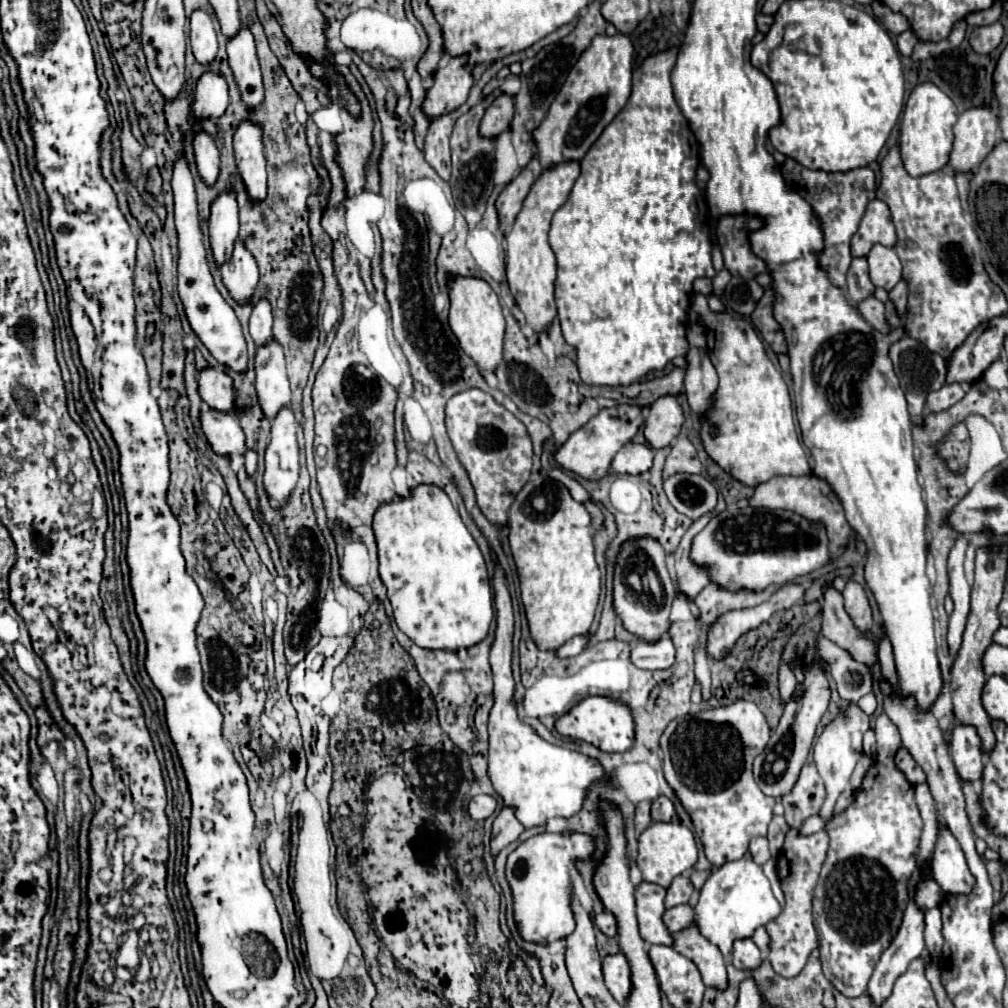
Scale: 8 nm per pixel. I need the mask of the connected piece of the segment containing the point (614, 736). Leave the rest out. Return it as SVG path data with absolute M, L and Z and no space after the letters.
M588 696L556 722L556 730L562 736L590 742L606 752L624 752L624 750L632 748L634 724L632 724L632 714L628 712L628 708L624 708L624 704L612 702L610 698Z

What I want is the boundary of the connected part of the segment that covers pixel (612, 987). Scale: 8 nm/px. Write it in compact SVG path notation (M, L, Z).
M622 952L614 954L614 956L606 956L602 960L602 970L604 970L604 982L606 982L608 990L624 1006L632 992L632 980L630 980L632 970L630 970L626 956Z

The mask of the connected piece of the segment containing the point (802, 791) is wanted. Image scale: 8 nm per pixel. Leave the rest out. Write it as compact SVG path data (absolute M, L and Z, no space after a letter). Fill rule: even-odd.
M812 762L804 764L792 792L782 796L786 822L798 828L808 816L814 816L820 812L824 798L826 798L826 788L816 772L816 766Z

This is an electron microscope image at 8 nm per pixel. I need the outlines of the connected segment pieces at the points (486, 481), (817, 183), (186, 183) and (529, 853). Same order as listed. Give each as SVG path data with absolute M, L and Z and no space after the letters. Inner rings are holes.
M472 388L448 400L446 428L458 460L466 468L476 490L482 514L496 526L508 526L508 508L512 506L516 492L528 482L532 468L532 442L526 426L504 406L496 404L488 392Z
M786 160L782 164L782 174L788 184L788 188L796 190L800 196L804 196L812 208L816 208L816 214L820 216L820 222L824 224L824 254L820 256L820 264L824 270L830 272L830 276L846 276L846 270L850 266L850 238L858 230L860 218L866 210L866 204L874 198L876 192L876 178L870 168L856 168L850 172L824 172L824 170L810 170L800 166L796 160Z
M184 158L176 162L174 168L174 178L172 178L172 190L174 190L174 218L176 218L176 230L178 230L178 294L184 304L186 316L190 320L192 330L198 334L202 344L210 350L210 354L224 366L242 372L246 370L248 354L246 354L246 340L242 334L240 320L232 306L222 298L218 292L208 258L206 258L206 248L202 242L202 228L198 222L198 202L196 202L196 192L194 192L194 180L188 170L188 164Z
M582 832L566 834L536 834L522 842L510 856L506 864L506 878L512 886L514 896L514 918L520 934L532 942L550 944L554 940L566 938L576 928L576 918L572 910L572 870L576 862L592 860L596 852L596 838Z

